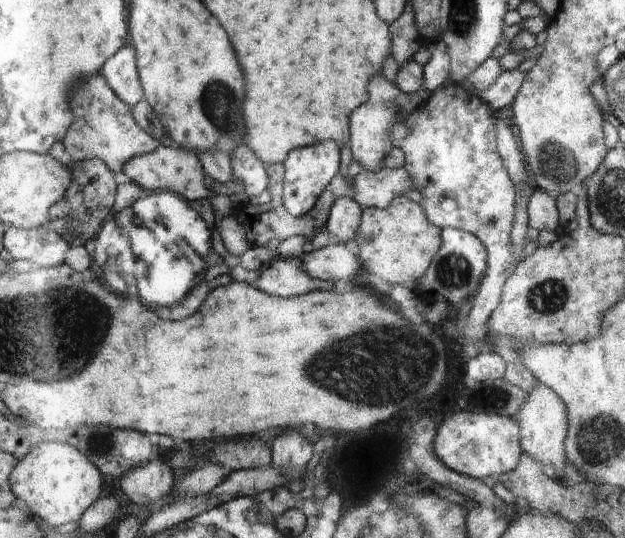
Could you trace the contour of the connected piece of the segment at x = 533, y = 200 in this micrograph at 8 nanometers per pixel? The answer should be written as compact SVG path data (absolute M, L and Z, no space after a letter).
M533 190L527 205L529 226L538 231L555 230L559 225L557 203L545 191Z

